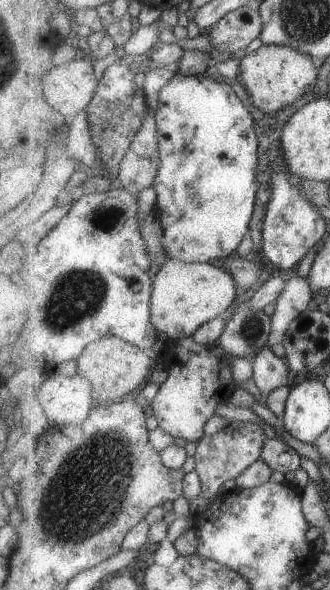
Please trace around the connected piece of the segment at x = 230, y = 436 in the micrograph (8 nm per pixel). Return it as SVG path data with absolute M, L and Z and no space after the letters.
M233 422L225 429L213 436L205 436L198 445L197 471L202 478L204 498L215 501L221 494L221 488L229 482L236 481L249 466L262 459L263 450L268 440L267 430L263 428L262 422Z

